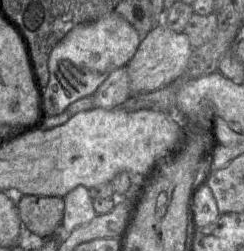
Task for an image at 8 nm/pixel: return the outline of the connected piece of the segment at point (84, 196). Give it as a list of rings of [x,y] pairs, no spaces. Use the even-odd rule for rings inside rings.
[[[78,186],[63,197],[64,216],[58,234],[70,234],[74,229],[90,222],[96,217],[90,192],[84,186]]]

